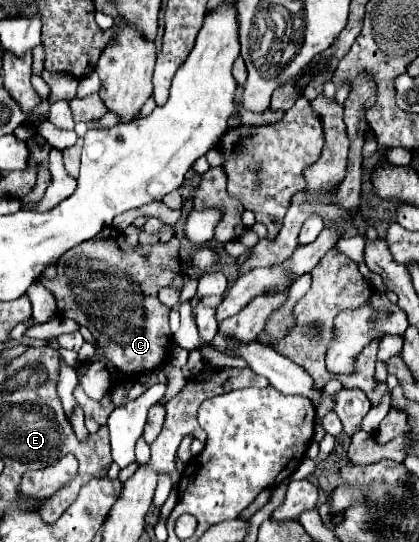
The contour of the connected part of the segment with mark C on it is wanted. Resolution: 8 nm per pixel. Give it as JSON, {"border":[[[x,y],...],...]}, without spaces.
{"border":[[[110,226],[108,230],[102,230],[96,238],[68,250],[58,260],[58,276],[54,280],[42,278],[42,284],[56,296],[58,312],[86,326],[98,340],[100,352],[104,352],[112,360],[112,364],[124,372],[126,380],[132,380],[138,378],[144,370],[156,370],[166,360],[166,344],[172,338],[172,330],[168,324],[170,308],[158,300],[158,290],[170,286],[172,278],[182,274],[180,270],[178,238],[172,238],[170,242],[158,246],[130,248],[124,240],[124,234]]]}

